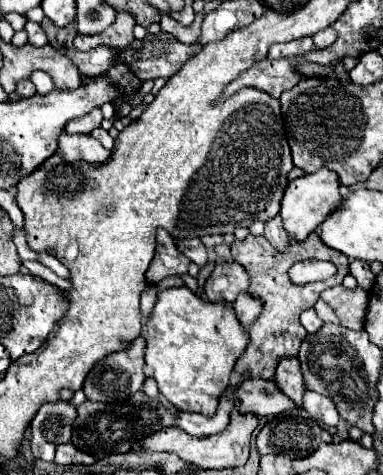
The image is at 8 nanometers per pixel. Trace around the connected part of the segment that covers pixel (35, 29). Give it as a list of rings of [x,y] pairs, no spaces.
[[[27,20],[27,24],[25,24],[25,30],[27,30],[27,34],[29,34],[29,44],[33,44],[33,46],[39,46],[39,48],[47,44],[47,36],[45,36],[45,32],[43,32],[41,24]]]

